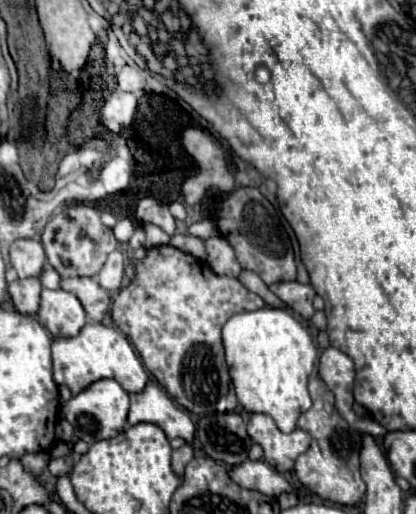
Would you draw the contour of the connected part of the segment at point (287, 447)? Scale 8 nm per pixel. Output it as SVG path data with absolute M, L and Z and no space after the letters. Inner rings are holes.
M252 414L248 420L248 434L264 450L264 460L274 466L280 474L294 468L296 458L308 450L310 434L296 428L290 434L278 430L274 420L266 414Z

